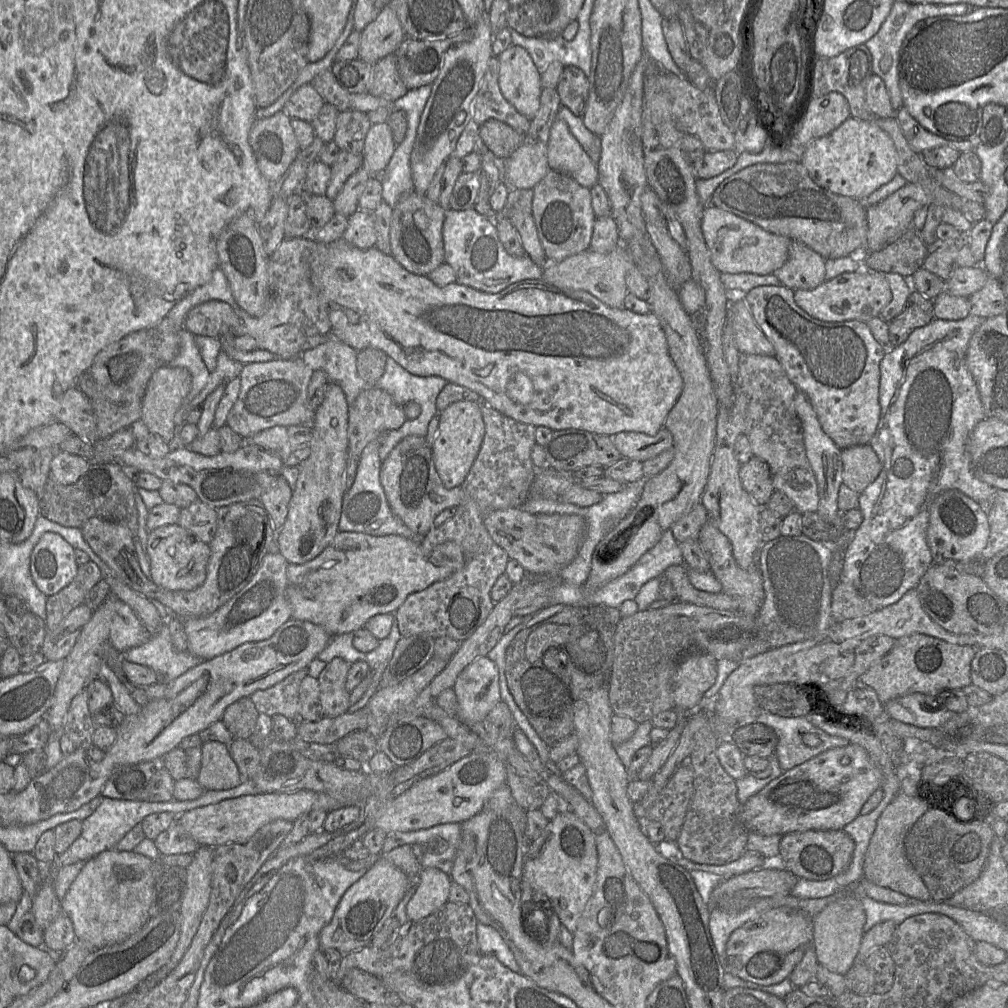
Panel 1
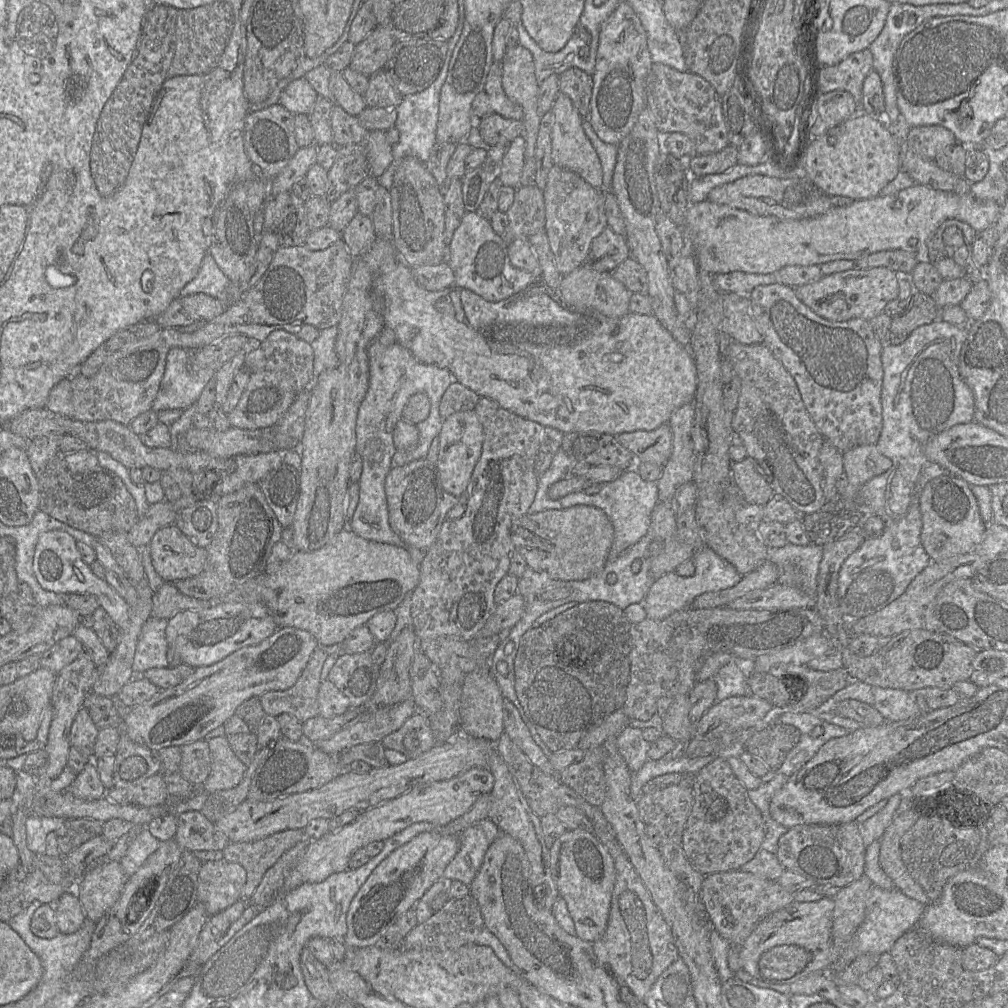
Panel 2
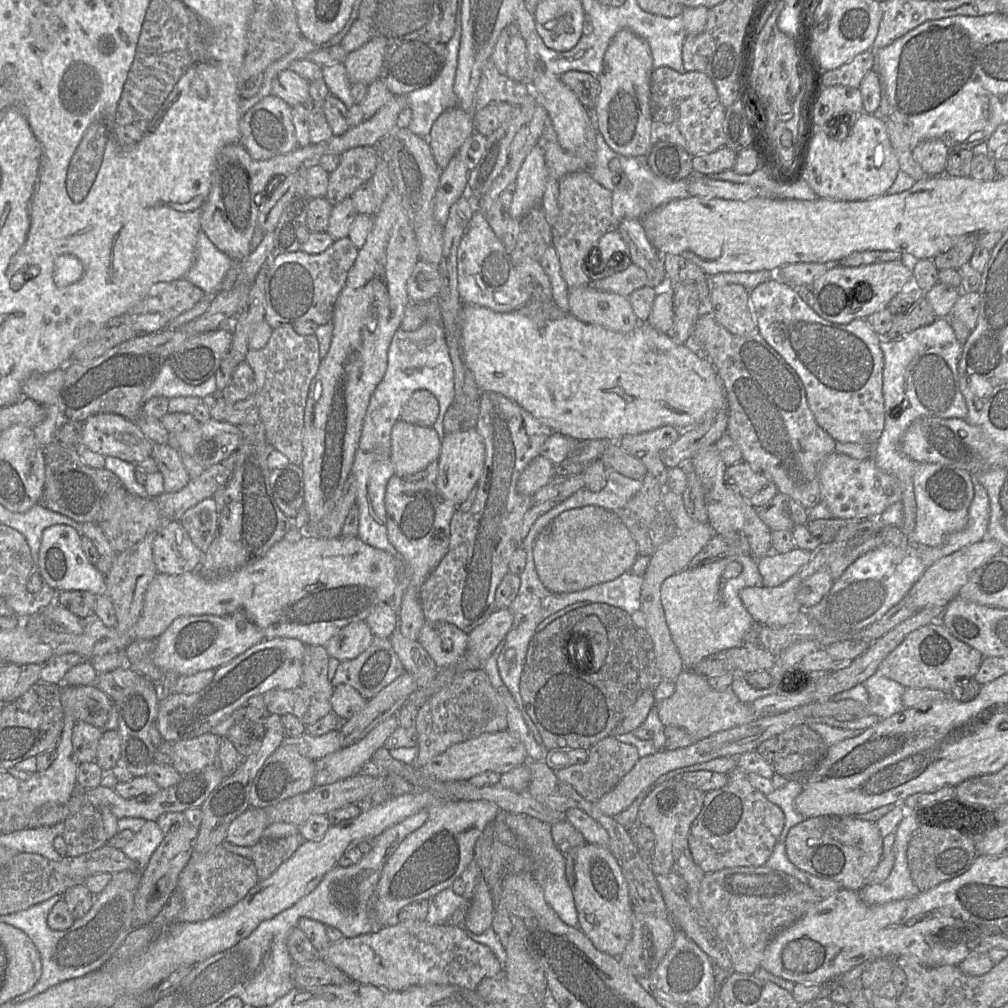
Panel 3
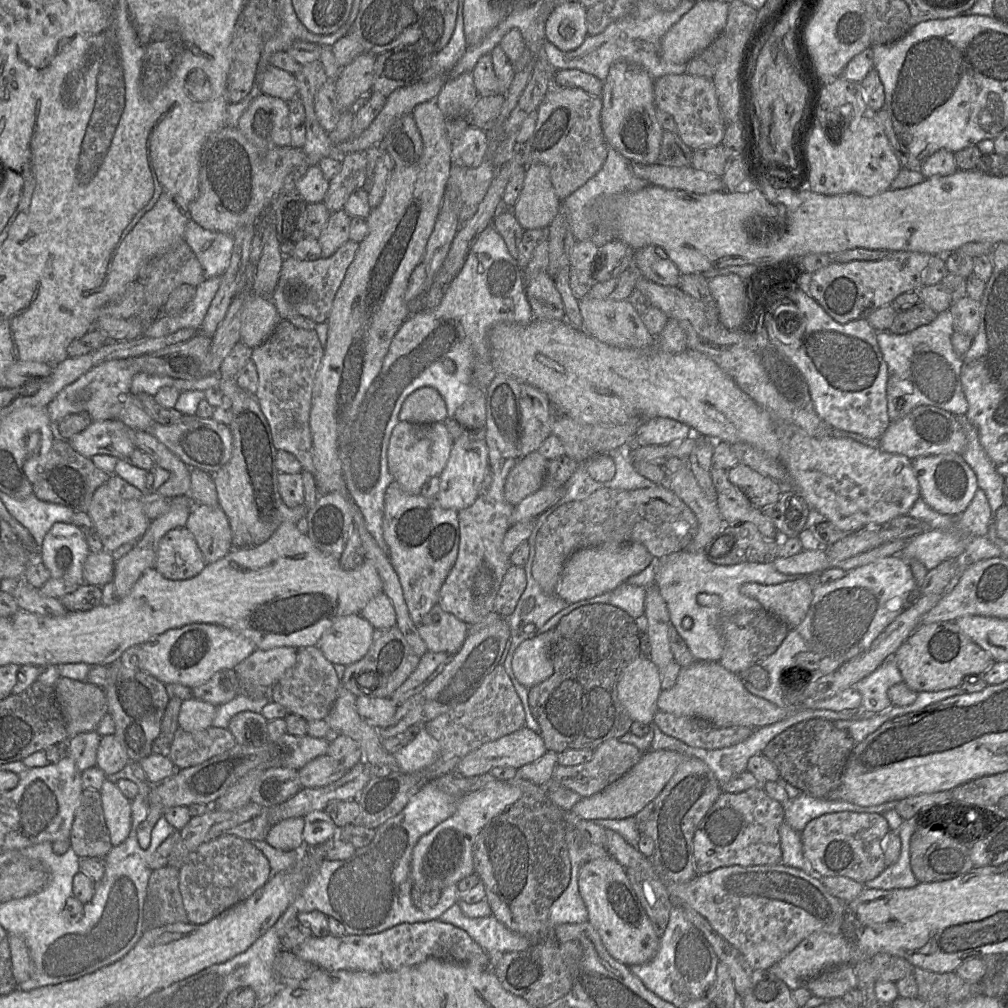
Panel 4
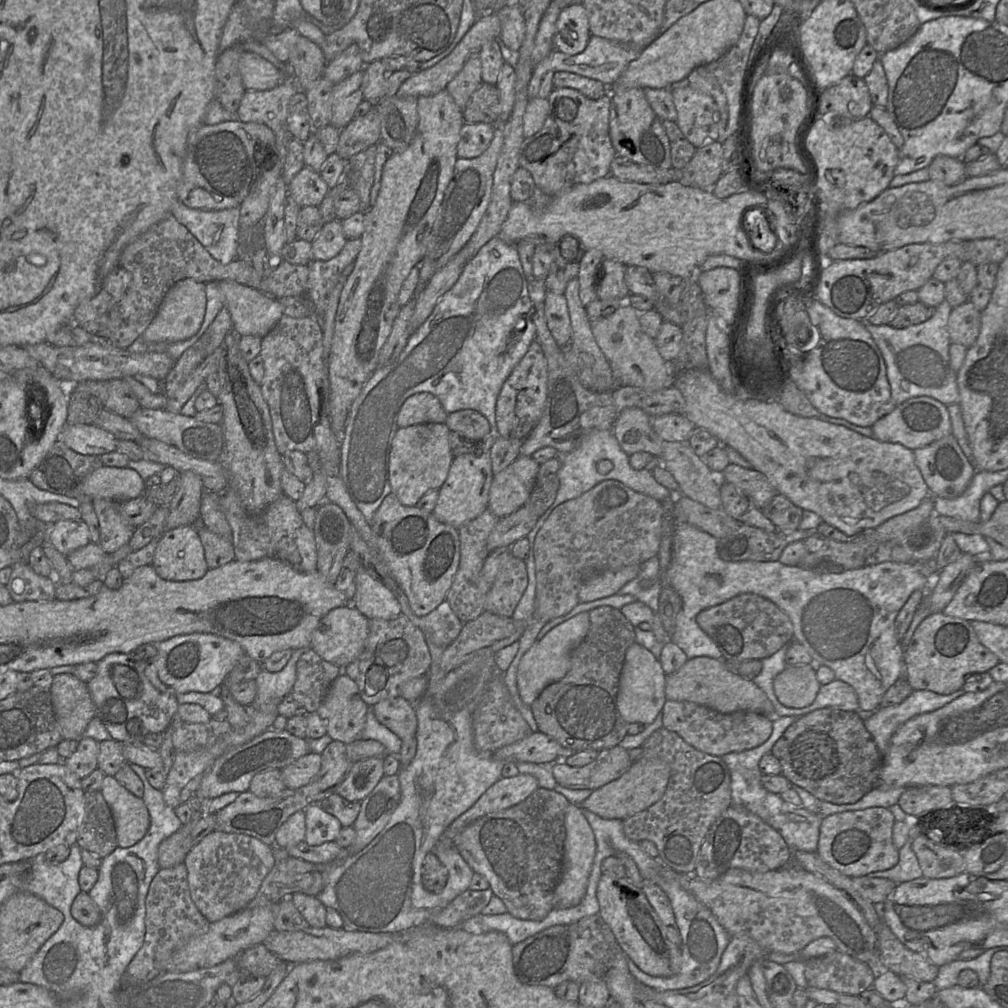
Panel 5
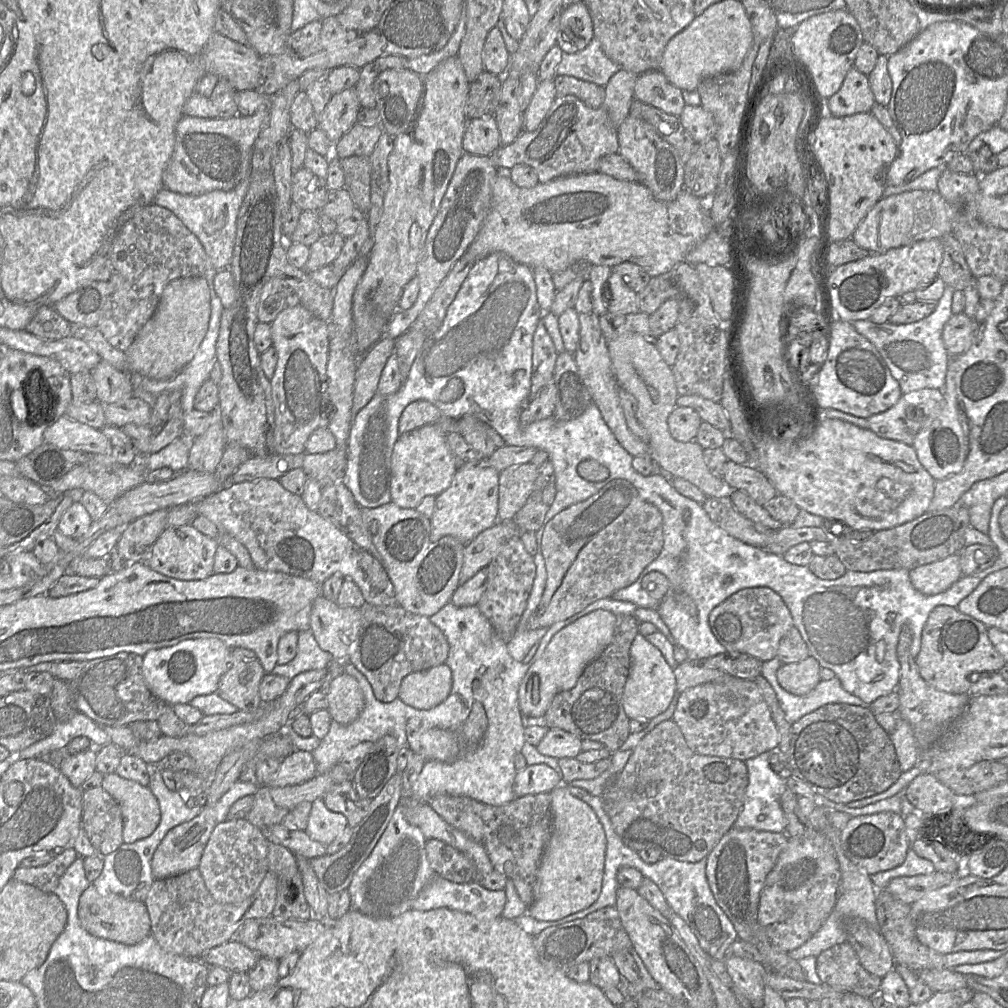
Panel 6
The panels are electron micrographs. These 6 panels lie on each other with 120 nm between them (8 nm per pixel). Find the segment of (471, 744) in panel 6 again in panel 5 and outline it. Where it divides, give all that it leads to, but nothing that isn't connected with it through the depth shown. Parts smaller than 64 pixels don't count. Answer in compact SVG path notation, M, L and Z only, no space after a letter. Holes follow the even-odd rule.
M402 697L382 700L372 707L377 720L401 740L416 737L415 703Z

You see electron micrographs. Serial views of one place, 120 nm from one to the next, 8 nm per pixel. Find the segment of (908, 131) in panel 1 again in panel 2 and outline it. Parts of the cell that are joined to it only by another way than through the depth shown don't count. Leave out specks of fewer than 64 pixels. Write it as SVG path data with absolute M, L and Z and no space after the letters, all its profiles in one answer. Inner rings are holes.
M940 125L912 127L908 132L910 146L922 158L933 160L947 146L956 144L953 133Z

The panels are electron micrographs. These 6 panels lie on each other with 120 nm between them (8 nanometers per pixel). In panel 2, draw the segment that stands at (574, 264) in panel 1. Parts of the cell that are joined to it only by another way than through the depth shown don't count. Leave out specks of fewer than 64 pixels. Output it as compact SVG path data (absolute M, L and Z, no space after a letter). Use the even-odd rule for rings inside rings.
M586 264L567 275L562 275L559 294L562 300L576 311L596 311L608 317L618 318L630 313L629 290L610 272L598 272Z

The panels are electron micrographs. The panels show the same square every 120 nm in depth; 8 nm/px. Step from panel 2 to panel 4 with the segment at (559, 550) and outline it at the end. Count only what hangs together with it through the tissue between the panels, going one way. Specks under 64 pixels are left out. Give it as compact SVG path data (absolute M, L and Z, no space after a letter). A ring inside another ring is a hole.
M638 542L620 546L595 546L574 552L565 562L555 595L572 604L590 599L605 592L610 592L629 577L647 568L655 559L648 550Z

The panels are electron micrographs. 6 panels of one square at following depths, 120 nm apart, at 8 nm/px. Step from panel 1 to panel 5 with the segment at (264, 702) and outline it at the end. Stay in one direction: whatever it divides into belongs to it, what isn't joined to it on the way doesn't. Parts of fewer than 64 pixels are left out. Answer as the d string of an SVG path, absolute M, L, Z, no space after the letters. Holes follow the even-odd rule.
M311 647L300 655L296 681L287 697L302 704L307 714L317 712L340 667L322 659Z

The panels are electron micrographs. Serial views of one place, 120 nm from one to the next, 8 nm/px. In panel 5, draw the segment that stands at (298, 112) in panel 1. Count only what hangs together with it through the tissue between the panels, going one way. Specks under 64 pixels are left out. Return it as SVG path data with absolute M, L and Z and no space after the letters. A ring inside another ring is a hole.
M243 51L238 67L246 90L270 90L285 79L284 70L253 52Z

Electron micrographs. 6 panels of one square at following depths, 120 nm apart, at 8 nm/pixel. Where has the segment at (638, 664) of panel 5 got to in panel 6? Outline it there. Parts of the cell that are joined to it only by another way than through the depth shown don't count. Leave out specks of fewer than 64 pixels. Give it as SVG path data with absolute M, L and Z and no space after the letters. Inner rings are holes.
M638 633L630 648L631 666L624 687L622 704L629 719L647 719L663 713L676 693L676 678L661 651Z

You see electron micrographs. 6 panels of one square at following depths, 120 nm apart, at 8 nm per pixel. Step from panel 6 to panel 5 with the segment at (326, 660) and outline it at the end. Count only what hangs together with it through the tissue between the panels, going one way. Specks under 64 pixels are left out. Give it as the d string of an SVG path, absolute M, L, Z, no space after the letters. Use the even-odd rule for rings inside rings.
M294 649L291 658L279 672L262 670L255 679L257 693L252 705L259 707L267 703L279 703L287 697L296 681L297 661L305 649Z

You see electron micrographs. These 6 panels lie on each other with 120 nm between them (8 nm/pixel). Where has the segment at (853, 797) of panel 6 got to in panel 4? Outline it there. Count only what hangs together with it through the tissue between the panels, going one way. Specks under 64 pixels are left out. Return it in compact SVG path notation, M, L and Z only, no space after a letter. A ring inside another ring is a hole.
M816 718L798 723L783 731L772 739L761 753L776 766L780 777L788 783L810 796L830 799L831 793L840 785L844 767L855 745L851 735L845 730L836 728L834 722Z

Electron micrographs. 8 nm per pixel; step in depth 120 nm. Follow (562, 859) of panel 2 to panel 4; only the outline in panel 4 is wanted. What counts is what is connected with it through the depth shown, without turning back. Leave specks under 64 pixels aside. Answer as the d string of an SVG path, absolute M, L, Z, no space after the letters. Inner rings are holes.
M611 856L585 862L579 871L578 888L588 911L588 921L598 931L603 945L613 958L627 966L633 966L644 964L656 955L660 945L660 936L654 931L622 865Z

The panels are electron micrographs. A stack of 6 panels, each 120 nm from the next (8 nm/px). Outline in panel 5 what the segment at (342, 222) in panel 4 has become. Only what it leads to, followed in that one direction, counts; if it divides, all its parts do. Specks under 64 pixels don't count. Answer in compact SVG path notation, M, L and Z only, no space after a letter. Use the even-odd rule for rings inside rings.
M336 218L325 223L311 242L314 260L328 261L334 258L342 250L347 240L341 219Z

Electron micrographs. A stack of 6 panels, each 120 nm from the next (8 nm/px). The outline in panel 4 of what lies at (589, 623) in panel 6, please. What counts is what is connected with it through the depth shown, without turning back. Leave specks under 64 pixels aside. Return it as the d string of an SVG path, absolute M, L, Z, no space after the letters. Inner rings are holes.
M552 628L525 640L514 651L511 665L513 674L527 689L545 681L553 674L551 648L554 640L555 628Z

